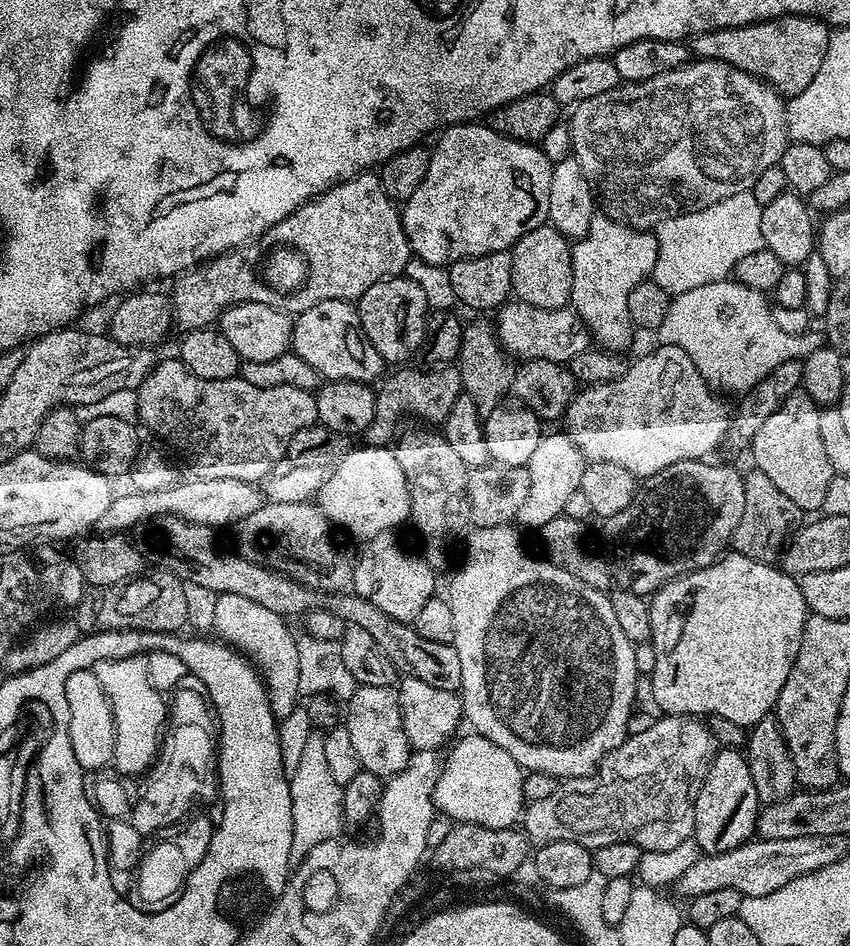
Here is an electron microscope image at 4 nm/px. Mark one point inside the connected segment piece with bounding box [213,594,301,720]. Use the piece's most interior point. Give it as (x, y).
(263, 637)

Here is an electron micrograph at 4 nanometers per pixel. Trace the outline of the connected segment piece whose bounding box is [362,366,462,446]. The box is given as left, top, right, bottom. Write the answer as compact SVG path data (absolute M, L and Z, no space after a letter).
M440 366L435 370L424 370L428 372L419 372L416 368L407 368L393 371L396 373L392 377L389 375L379 385L381 388L378 388L376 392L374 422L370 422L368 429L362 433L363 439L368 439L365 441L369 445L391 445L397 439L398 429L401 427L401 425L399 426L400 419L403 416L417 416L420 419L417 421L427 422L432 426L443 425L444 420L450 414L450 410L454 410L454 402L458 402L458 398L462 395L459 367Z

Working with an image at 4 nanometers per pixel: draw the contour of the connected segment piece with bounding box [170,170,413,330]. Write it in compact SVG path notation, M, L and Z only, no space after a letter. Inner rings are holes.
M372 170L360 172L354 178L334 186L329 192L323 192L315 200L307 200L301 208L294 210L285 220L275 224L266 233L266 240L269 240L272 246L295 249L304 259L307 276L300 288L285 294L269 287L258 271L262 264L262 255L260 256L256 246L233 248L231 252L223 252L221 256L205 260L203 264L197 264L196 267L175 277L173 284L176 285L173 286L172 292L170 291L175 323L179 327L181 324L181 329L184 330L206 328L215 325L227 308L246 302L262 302L289 314L310 310L310 306L323 300L356 302L362 294L366 294L366 290L370 290L370 286L374 286L374 282L401 275L408 261L413 259L412 247L404 233L401 209L389 198L386 190L382 190L380 177Z

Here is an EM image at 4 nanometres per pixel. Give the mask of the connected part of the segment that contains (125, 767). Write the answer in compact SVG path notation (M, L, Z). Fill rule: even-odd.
M130 657L127 662L117 661L116 664L105 664L102 661L95 664L93 671L108 696L115 718L113 765L119 775L143 775L155 761L162 742L167 721L163 695L159 689L152 686L147 664L142 660L133 660Z

